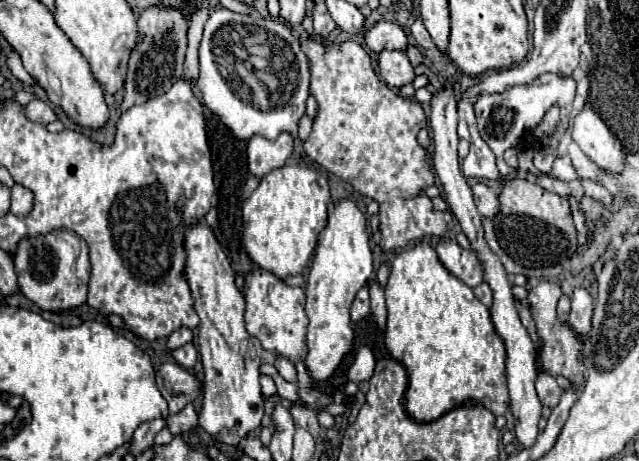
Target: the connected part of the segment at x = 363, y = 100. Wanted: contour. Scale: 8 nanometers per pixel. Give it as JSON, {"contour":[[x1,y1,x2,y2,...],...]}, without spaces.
{"contour":[[312,37,300,41,304,53,310,59,310,91,318,101,318,115,312,125,310,137,304,141,306,155,328,169,330,173,338,175,340,179,352,183,352,187,380,203,380,233,382,233,382,251,394,251,406,247,412,241,420,241,422,237,442,237,448,233,452,225,452,213,436,211,432,207,430,197,422,195,422,191,434,185,434,173,430,171,428,151,422,149,416,141,418,131,426,125,424,109,414,99,404,99,396,91,388,89,380,83,372,59,368,51,356,41,342,41,342,43,324,43]]}

